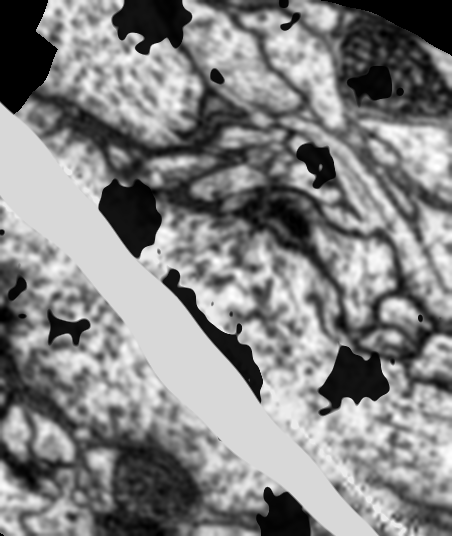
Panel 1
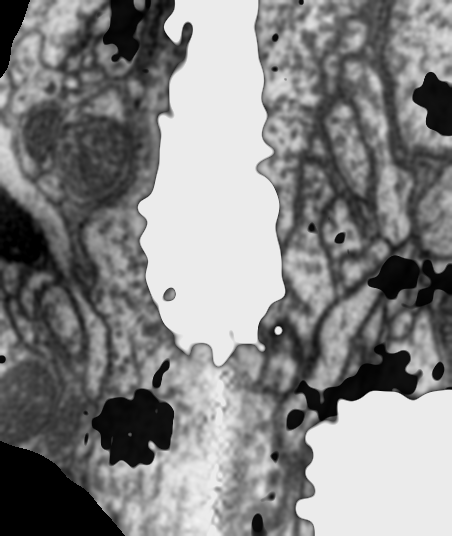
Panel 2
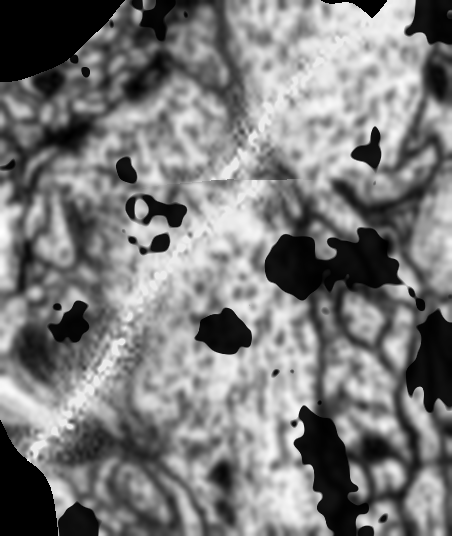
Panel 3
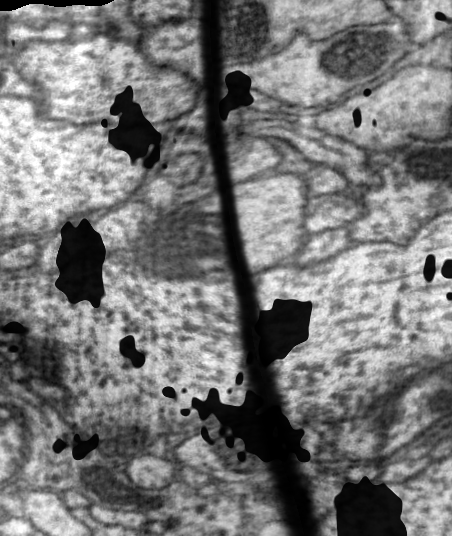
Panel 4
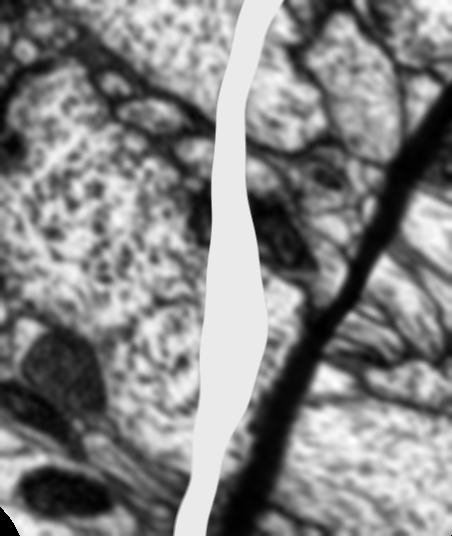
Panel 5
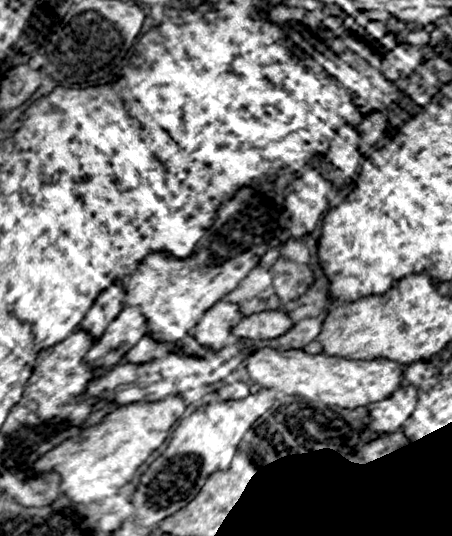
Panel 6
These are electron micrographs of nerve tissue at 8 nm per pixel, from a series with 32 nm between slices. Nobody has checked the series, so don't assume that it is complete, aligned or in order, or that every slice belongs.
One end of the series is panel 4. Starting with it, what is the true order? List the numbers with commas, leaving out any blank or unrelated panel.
4, 6, 5, 1, 2, 3

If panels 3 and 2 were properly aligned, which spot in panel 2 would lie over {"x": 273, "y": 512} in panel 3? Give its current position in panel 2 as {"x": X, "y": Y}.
{"x": 180, "y": 379}

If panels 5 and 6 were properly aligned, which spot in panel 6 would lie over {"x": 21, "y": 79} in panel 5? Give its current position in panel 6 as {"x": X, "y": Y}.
{"x": 377, "y": 51}

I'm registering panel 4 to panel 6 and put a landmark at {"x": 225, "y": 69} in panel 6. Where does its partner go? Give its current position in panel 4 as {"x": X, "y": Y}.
{"x": 124, "y": 369}

